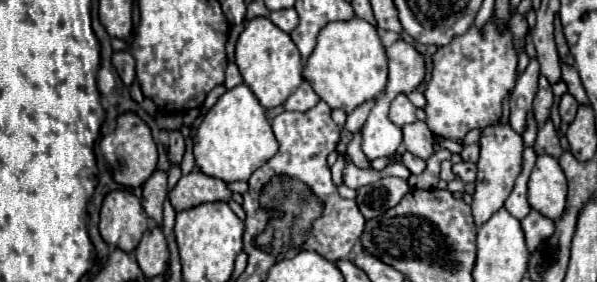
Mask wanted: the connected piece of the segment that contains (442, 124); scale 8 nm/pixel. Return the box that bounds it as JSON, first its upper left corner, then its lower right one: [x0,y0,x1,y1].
[427,22,517,142]

